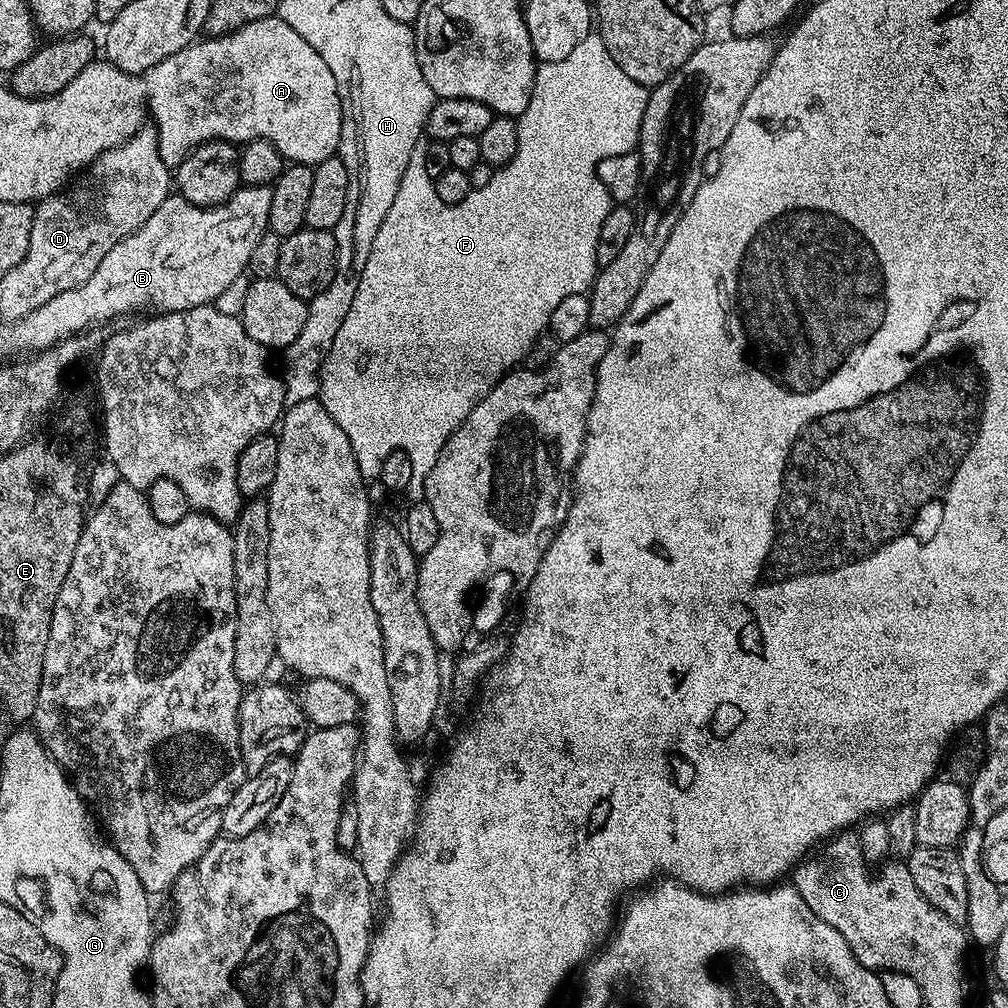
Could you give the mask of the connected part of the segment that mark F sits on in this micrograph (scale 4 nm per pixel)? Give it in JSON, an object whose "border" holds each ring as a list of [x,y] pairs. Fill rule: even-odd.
{"border":[[[590,34],[585,40],[578,42],[571,54],[562,58],[562,62],[550,62],[537,67],[536,80],[532,84],[532,100],[518,118],[518,154],[510,158],[505,168],[493,171],[487,186],[472,189],[462,202],[444,204],[436,193],[435,180],[430,178],[430,174],[426,174],[426,147],[418,146],[414,149],[406,166],[406,174],[402,174],[398,194],[394,194],[390,211],[374,237],[374,246],[370,246],[366,270],[362,270],[362,278],[358,278],[358,290],[354,290],[354,303],[346,313],[338,334],[334,334],[334,342],[324,359],[324,369],[320,371],[320,404],[326,406],[326,414],[330,414],[334,422],[338,422],[342,434],[346,434],[346,438],[350,440],[358,470],[365,478],[379,477],[386,458],[393,452],[407,454],[413,477],[428,476],[444,443],[455,434],[470,410],[474,410],[480,399],[503,376],[513,371],[533,345],[545,335],[550,314],[554,314],[555,308],[565,298],[570,298],[570,294],[585,294],[591,289],[598,271],[598,230],[602,230],[602,222],[606,222],[606,214],[610,214],[614,206],[606,186],[602,186],[602,182],[596,177],[596,167],[602,162],[602,158],[626,154],[639,145],[642,114],[646,114],[648,93],[649,89],[634,82],[634,78],[629,78],[622,66],[618,66],[618,62],[610,58],[610,50],[606,50],[600,35]]]}

